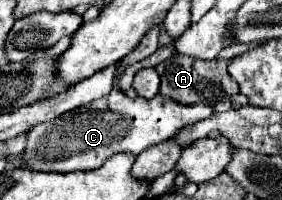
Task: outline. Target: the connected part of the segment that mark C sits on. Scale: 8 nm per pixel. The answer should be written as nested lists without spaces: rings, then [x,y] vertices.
[[[153,27],[145,33],[141,43],[135,47],[133,53],[125,55],[119,61],[119,69],[115,75],[115,85],[109,95],[95,99],[89,105],[77,107],[77,111],[69,111],[57,119],[37,123],[27,133],[27,143],[23,151],[23,161],[31,171],[45,171],[45,173],[73,173],[73,171],[93,171],[105,163],[107,157],[115,153],[133,153],[139,155],[147,147],[153,147],[161,141],[171,139],[177,129],[201,121],[213,113],[207,105],[193,105],[185,107],[175,103],[173,99],[165,99],[163,95],[155,95],[153,99],[137,97],[129,99],[119,89],[119,79],[127,65],[137,63],[149,57],[157,49],[159,27]]]

